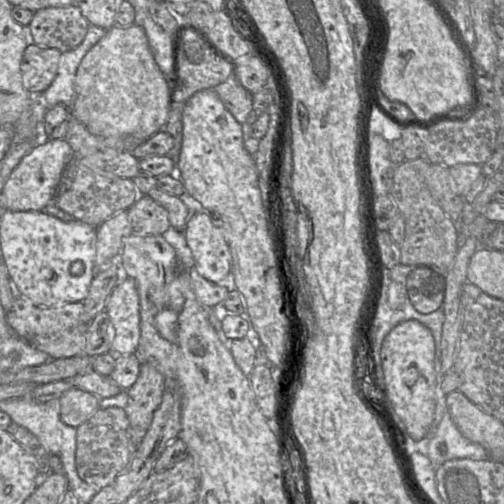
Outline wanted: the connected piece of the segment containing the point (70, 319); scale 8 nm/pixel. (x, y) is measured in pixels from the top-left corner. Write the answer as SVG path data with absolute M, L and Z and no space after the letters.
M16 296L13 306L5 315L7 324L15 331L15 333L31 346L39 351L47 353L51 359L70 358L84 355L86 347L86 332L88 324L81 322L81 314L83 312L83 302L66 303L52 307L35 306L29 299L24 296Z

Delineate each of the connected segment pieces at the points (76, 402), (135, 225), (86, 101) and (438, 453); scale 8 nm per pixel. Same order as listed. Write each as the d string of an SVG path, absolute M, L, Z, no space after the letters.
M72 387L59 398L61 421L77 428L99 409L99 401L93 393Z
M139 195L127 211L134 234L162 235L170 227L166 209L148 195Z
M137 24L128 27L115 25L106 31L105 36L81 60L75 75L75 96L70 113L71 118L83 124L93 135L130 135L138 139L148 139L164 128L170 102L171 91L154 60L144 29Z
M445 412L435 429L435 436L428 444L427 457L437 467L452 459L489 459L488 453L480 444L465 438L455 426L449 412Z

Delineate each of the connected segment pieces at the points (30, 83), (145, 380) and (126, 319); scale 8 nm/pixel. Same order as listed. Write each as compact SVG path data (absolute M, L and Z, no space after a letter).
M27 45L20 70L23 86L29 93L39 94L51 85L57 74L61 54L57 49Z
M150 362L142 363L135 383L127 389L128 403L124 409L134 446L145 436L166 388L167 380L159 370Z
M126 277L111 292L105 312L110 318L112 331L111 351L114 355L134 354L140 340L140 302L134 279Z

